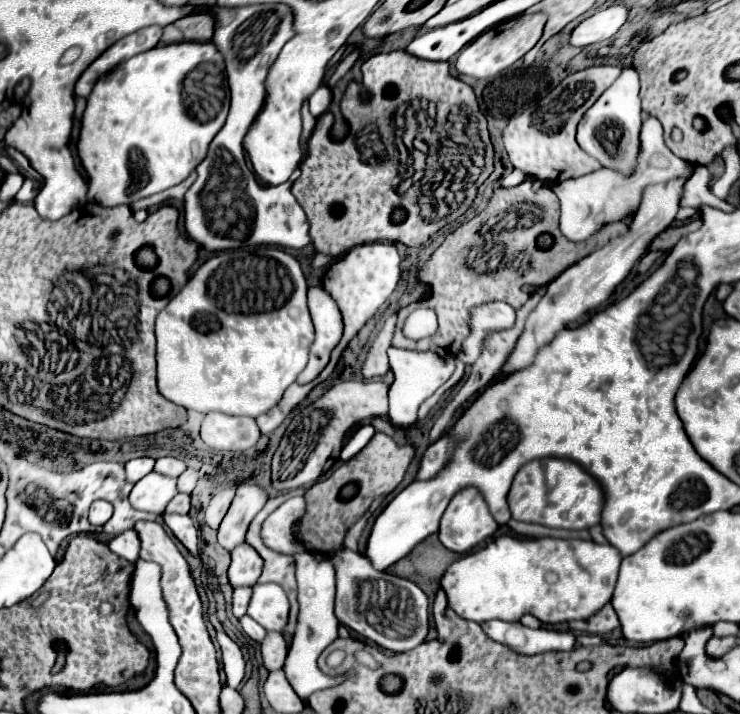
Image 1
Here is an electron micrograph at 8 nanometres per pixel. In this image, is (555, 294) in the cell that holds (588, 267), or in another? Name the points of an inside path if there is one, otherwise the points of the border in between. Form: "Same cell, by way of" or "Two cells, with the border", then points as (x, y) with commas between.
Same cell, by way of (560, 284)

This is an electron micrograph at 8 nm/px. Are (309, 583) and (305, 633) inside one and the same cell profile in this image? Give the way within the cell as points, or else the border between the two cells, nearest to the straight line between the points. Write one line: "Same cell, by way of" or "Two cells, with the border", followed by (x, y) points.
Same cell, by way of (318, 588), (314, 608), (303, 626)

